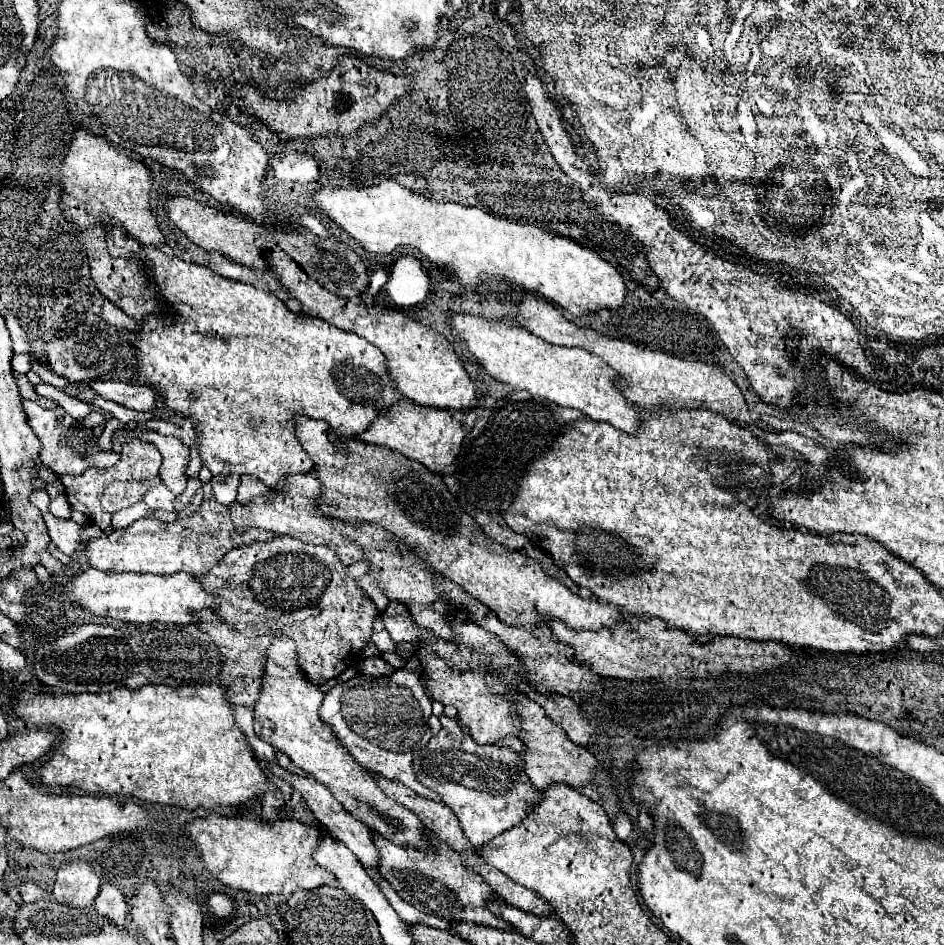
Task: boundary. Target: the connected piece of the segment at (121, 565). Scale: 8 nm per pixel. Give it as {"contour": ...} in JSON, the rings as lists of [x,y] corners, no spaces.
{"contour":[[[204,499],[200,509],[186,519],[177,519],[174,523],[164,523],[155,518],[139,519],[124,529],[114,533],[90,539],[86,553],[90,565],[110,573],[152,573],[152,575],[172,575],[172,573],[190,573],[202,575],[208,569],[216,567],[220,557],[234,547],[250,545],[254,541],[272,541],[276,533],[264,529],[234,529],[234,523],[228,515],[228,507],[222,507],[214,499]]]}

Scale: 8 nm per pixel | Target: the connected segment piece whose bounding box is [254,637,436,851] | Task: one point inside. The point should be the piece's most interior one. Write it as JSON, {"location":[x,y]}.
{"location":[286,715]}

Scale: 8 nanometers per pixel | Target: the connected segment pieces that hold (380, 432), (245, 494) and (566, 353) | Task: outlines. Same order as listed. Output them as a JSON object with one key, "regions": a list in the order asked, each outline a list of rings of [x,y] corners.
{"regions":[[[[398,401],[388,411],[380,413],[380,417],[366,429],[360,439],[372,445],[384,445],[394,451],[400,451],[404,457],[414,459],[438,475],[454,473],[456,457],[462,449],[462,441],[466,437],[464,425],[448,411],[428,409],[412,401]]],[[[244,475],[242,481],[240,481],[240,487],[238,487],[238,503],[242,505],[252,505],[256,499],[262,499],[262,501],[272,501],[276,497],[276,491],[268,489],[258,477],[252,477],[252,475]]],[[[456,313],[448,319],[448,323],[462,339],[466,339],[470,353],[492,377],[512,385],[514,389],[526,389],[534,397],[554,401],[560,407],[578,409],[590,419],[610,423],[612,427],[630,435],[640,431],[642,421],[636,407],[622,395],[624,391],[616,385],[620,377],[616,377],[616,371],[604,365],[600,357],[590,355],[584,349],[568,349],[546,343],[522,327],[510,327],[502,321],[486,321],[482,317]]]]}

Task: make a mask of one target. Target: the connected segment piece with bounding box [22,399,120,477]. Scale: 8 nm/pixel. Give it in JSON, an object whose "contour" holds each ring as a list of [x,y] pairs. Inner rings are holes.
{"contour":[[[26,401],[24,403],[24,411],[28,415],[30,427],[34,429],[34,433],[38,435],[38,439],[42,441],[42,463],[54,471],[56,475],[64,477],[80,477],[80,473],[86,471],[86,465],[96,467],[96,469],[108,469],[112,465],[116,465],[120,461],[120,453],[116,451],[102,451],[98,447],[98,437],[102,433],[100,427],[84,427],[78,419],[70,417],[62,407],[58,409],[42,409],[40,405],[36,405],[34,401]]]}

